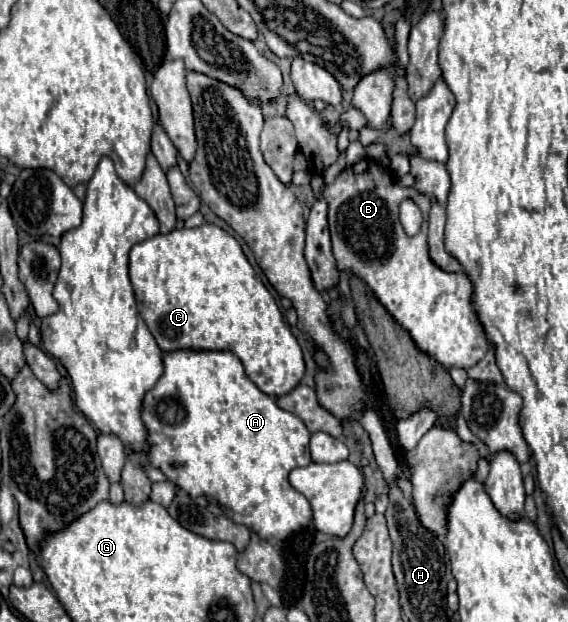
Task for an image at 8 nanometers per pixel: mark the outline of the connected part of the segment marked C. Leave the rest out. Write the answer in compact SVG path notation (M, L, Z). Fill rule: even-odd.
M203 224L197 228L181 228L169 234L157 234L131 248L129 276L137 298L137 310L149 332L155 336L163 352L173 350L227 350L239 356L253 384L271 398L289 394L305 376L303 352L277 308L275 298L265 288L261 276L245 258L241 244L217 228Z

